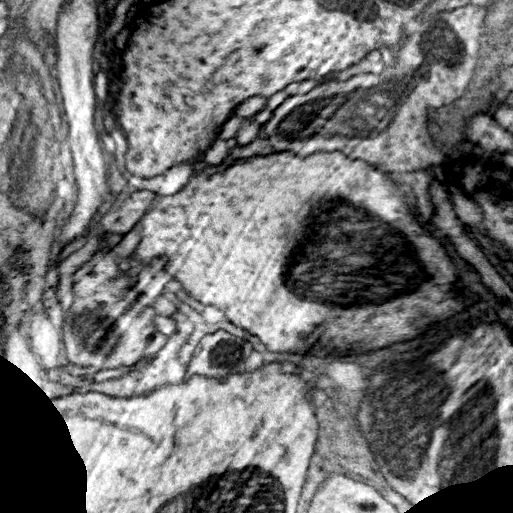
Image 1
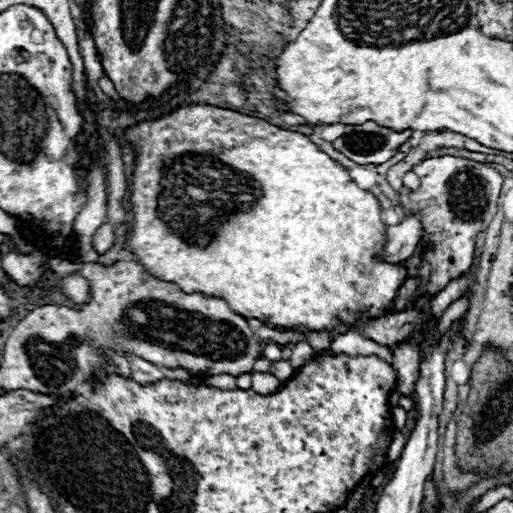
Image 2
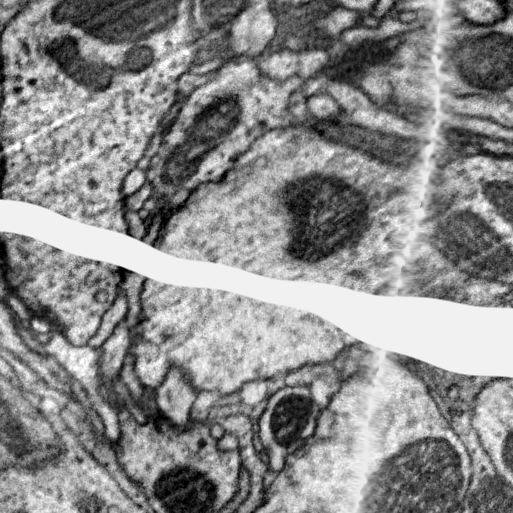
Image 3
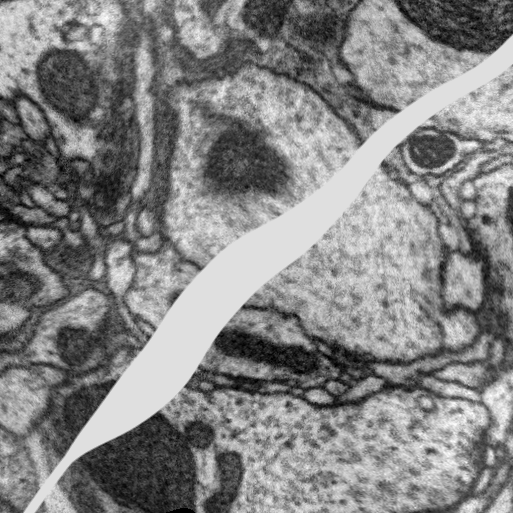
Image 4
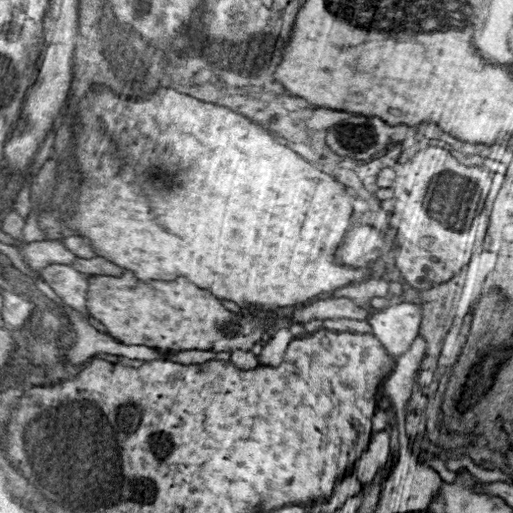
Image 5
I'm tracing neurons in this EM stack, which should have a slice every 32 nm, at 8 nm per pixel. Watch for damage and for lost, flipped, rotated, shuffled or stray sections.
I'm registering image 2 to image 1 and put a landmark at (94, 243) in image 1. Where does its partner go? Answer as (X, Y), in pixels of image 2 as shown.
(442, 301)

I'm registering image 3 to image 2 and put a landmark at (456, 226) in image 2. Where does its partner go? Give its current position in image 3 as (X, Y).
(162, 469)

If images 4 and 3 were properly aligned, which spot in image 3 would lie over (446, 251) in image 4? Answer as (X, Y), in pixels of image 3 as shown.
(200, 388)

